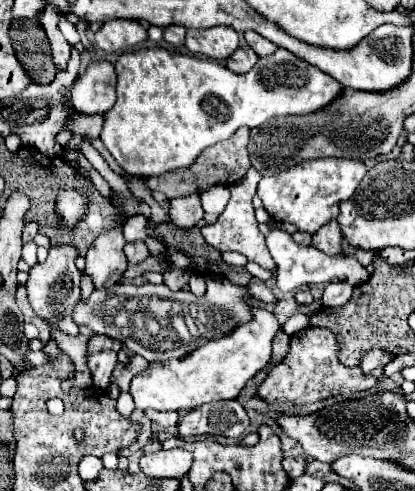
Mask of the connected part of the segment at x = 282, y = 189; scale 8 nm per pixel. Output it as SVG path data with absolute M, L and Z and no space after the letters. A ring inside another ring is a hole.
M320 158L298 164L276 176L264 176L260 180L260 200L264 202L266 212L276 222L290 222L300 232L316 232L322 224L338 216L340 200L346 200L354 194L360 180L366 174L366 166L358 160L342 158Z

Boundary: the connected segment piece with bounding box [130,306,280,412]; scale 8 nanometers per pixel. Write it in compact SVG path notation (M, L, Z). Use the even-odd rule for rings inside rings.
M252 306L252 320L238 324L232 332L228 332L228 336L212 340L210 344L196 348L196 352L184 358L150 362L150 366L130 384L130 394L136 408L188 412L200 404L236 398L244 384L270 362L272 340L278 330L280 324L274 312L262 306Z

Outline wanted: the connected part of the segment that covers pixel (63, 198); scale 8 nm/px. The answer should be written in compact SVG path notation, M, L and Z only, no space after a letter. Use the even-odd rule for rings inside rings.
M62 190L56 200L56 212L62 214L64 226L74 228L88 208L86 204L88 200L82 196L82 190Z

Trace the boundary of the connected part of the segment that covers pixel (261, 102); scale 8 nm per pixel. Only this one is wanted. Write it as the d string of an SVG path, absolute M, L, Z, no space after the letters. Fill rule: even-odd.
M144 48L122 54L116 74L118 100L104 114L100 140L124 172L144 178L188 168L204 148L228 140L240 126L256 128L276 116L310 114L342 92L332 76L284 48L260 58L246 74L234 74L216 60Z

